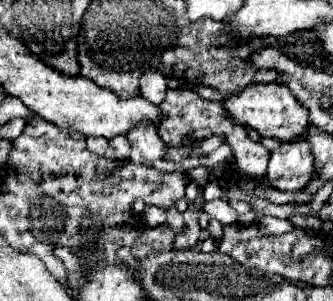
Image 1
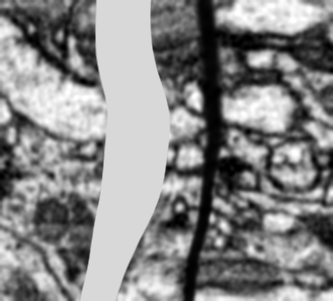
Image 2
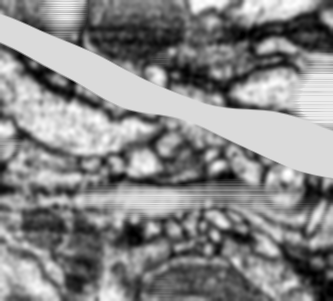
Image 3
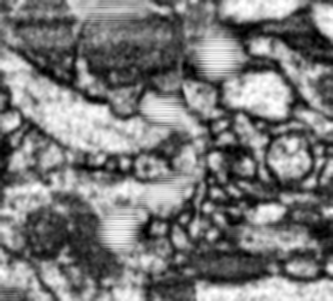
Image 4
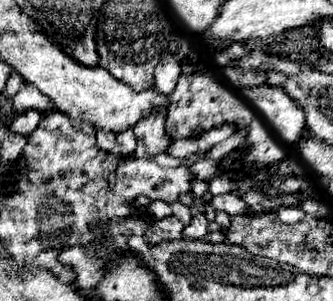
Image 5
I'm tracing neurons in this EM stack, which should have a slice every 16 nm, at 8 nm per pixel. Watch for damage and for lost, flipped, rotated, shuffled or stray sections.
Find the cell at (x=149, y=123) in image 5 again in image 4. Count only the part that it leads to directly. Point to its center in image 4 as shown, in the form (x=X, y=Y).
(x=149, y=168)

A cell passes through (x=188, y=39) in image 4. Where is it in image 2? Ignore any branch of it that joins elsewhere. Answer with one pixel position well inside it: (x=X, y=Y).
(x=180, y=33)

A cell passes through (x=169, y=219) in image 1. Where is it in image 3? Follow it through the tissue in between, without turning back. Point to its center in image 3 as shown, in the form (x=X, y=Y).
(x=174, y=230)

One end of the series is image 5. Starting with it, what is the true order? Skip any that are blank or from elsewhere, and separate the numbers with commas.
5, 1, 3, 2, 4

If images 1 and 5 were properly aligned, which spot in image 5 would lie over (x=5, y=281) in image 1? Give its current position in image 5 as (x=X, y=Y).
(x=8, y=295)

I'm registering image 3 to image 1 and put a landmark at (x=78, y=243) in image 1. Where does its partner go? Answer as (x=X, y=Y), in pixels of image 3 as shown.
(x=75, y=253)

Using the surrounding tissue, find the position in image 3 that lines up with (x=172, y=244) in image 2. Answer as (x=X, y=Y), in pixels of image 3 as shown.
(x=130, y=257)

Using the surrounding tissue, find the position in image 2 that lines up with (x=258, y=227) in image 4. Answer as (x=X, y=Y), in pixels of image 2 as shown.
(x=267, y=237)

